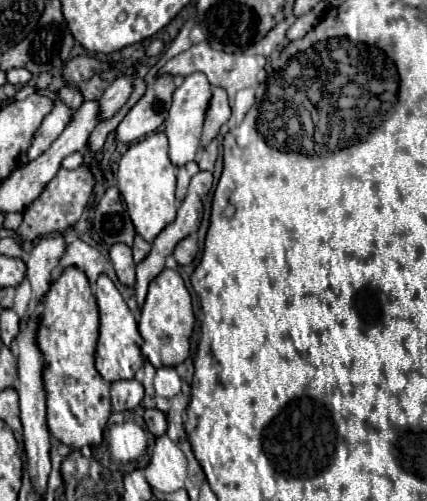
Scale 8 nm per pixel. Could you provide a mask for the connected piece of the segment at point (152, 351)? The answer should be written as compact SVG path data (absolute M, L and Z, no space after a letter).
M165 268L151 284L147 300L141 310L139 332L144 340L141 351L144 357L155 367L177 366L189 356L189 338L193 332L195 316L191 306L191 296L183 284L183 278L177 270Z

